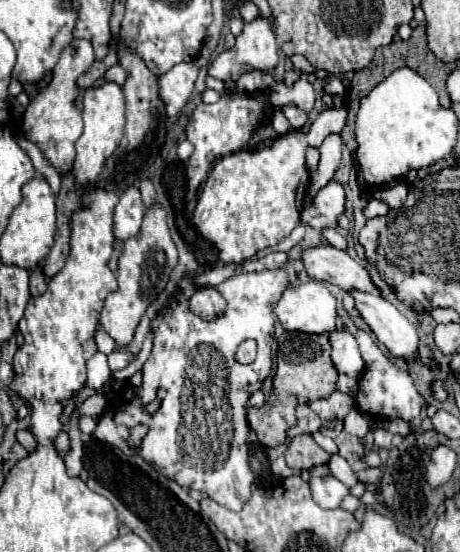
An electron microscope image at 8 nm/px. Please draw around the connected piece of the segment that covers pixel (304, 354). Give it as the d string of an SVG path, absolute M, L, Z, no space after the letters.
M283 332L279 336L277 350L277 374L273 380L273 392L265 406L249 408L249 424L257 434L259 444L275 448L287 442L287 430L297 422L295 408L309 404L319 398L327 398L335 392L337 370L331 362L331 342L327 334L305 334L305 332Z

